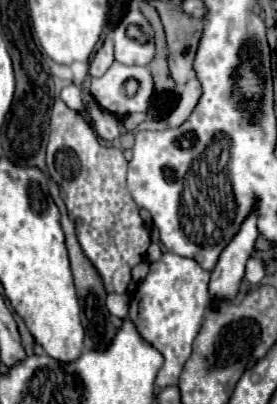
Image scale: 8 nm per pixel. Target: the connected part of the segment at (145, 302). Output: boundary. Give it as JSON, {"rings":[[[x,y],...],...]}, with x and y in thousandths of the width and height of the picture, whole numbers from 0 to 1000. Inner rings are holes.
{"rings":[[[588,624],[567,649],[545,649],[538,678],[502,698],[480,738],[466,787],[502,812],[509,832],[545,847],[574,871],[588,871],[596,901],[574,916],[567,955],[632,955],[661,901],[690,881],[690,851],[733,802],[740,767],[755,757],[755,673],[733,668],[704,644],[639,634],[625,624]]]}

